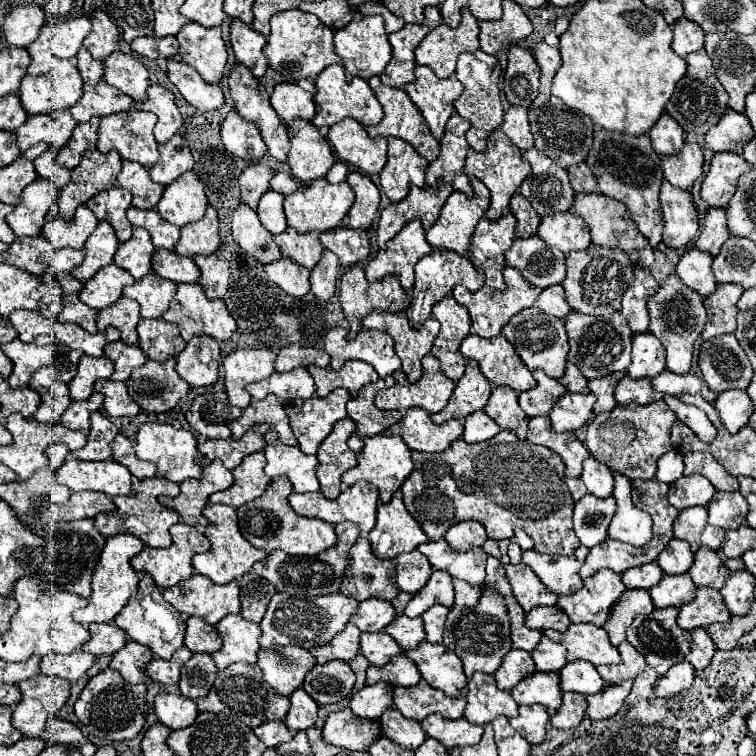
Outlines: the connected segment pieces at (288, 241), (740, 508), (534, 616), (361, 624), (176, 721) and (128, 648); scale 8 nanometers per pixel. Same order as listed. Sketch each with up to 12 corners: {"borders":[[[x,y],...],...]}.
{"borders":[[[318,231],[274,235],[284,257],[312,269],[324,251]],[[718,491],[708,503],[708,523],[738,529],[748,503],[740,491]],[[556,605],[534,607],[526,627],[566,631],[568,615]],[[366,599],[352,615],[360,631],[382,631],[396,611],[390,601]],[[160,693],[154,701],[158,721],[170,729],[194,723],[192,699]],[[128,641],[110,667],[128,683],[150,683],[152,651]]]}

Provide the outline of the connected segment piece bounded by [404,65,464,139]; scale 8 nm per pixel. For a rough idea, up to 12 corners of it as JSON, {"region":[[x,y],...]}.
{"region":[[418,65],[404,89],[442,139],[454,101],[464,91],[454,75],[440,79]]}

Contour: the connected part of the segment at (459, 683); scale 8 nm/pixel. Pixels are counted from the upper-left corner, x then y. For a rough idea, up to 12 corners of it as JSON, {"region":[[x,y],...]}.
{"region":[[442,643],[406,653],[450,697],[466,695],[462,661]]}

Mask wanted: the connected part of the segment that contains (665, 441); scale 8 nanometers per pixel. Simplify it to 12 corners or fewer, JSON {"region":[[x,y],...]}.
{"region":[[616,405],[588,423],[590,455],[628,479],[656,475],[676,415]]}

